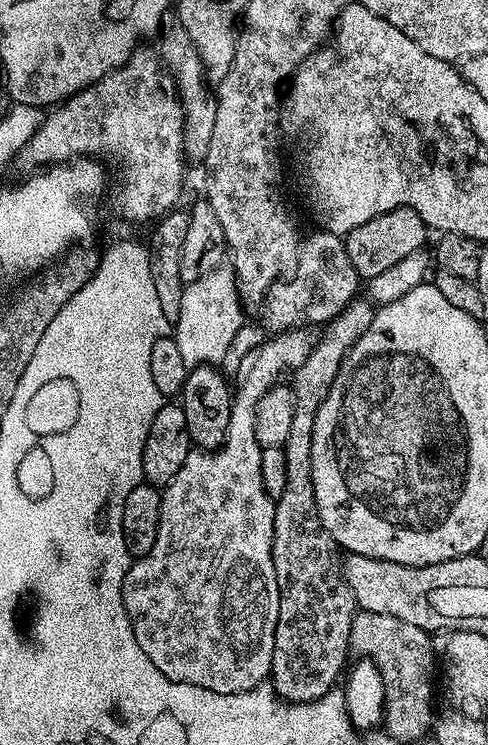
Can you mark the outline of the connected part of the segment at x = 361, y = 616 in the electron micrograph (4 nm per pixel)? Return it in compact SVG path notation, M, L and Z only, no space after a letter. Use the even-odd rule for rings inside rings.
M363 610L357 611L354 622L350 626L349 649L356 652L357 657L371 661L382 674L384 683L384 716L428 716L434 710L432 703L432 679L438 676L438 648L432 645L433 637L423 632L418 626L410 626L410 622L402 622L402 618L394 618L390 614L374 614Z

